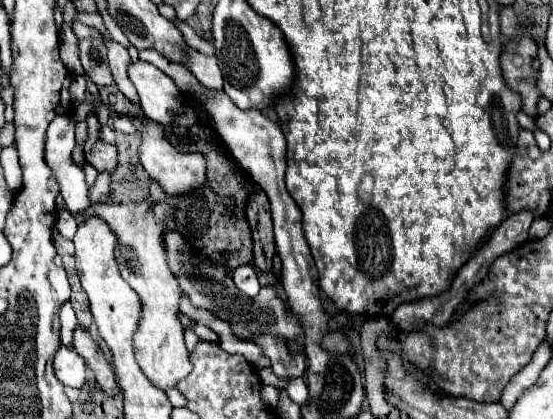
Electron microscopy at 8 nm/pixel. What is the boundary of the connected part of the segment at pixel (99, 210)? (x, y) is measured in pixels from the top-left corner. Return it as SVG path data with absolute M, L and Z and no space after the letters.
M138 200L126 204L96 204L84 211L85 216L98 216L106 220L110 230L118 236L116 262L120 266L122 278L132 286L142 302L142 318L138 330L134 332L134 352L138 366L146 372L152 384L158 388L176 386L178 380L186 378L192 372L190 352L184 344L184 326L180 322L180 298L182 288L174 280L174 274L168 268L168 258L164 254L164 226L154 220L152 200Z

